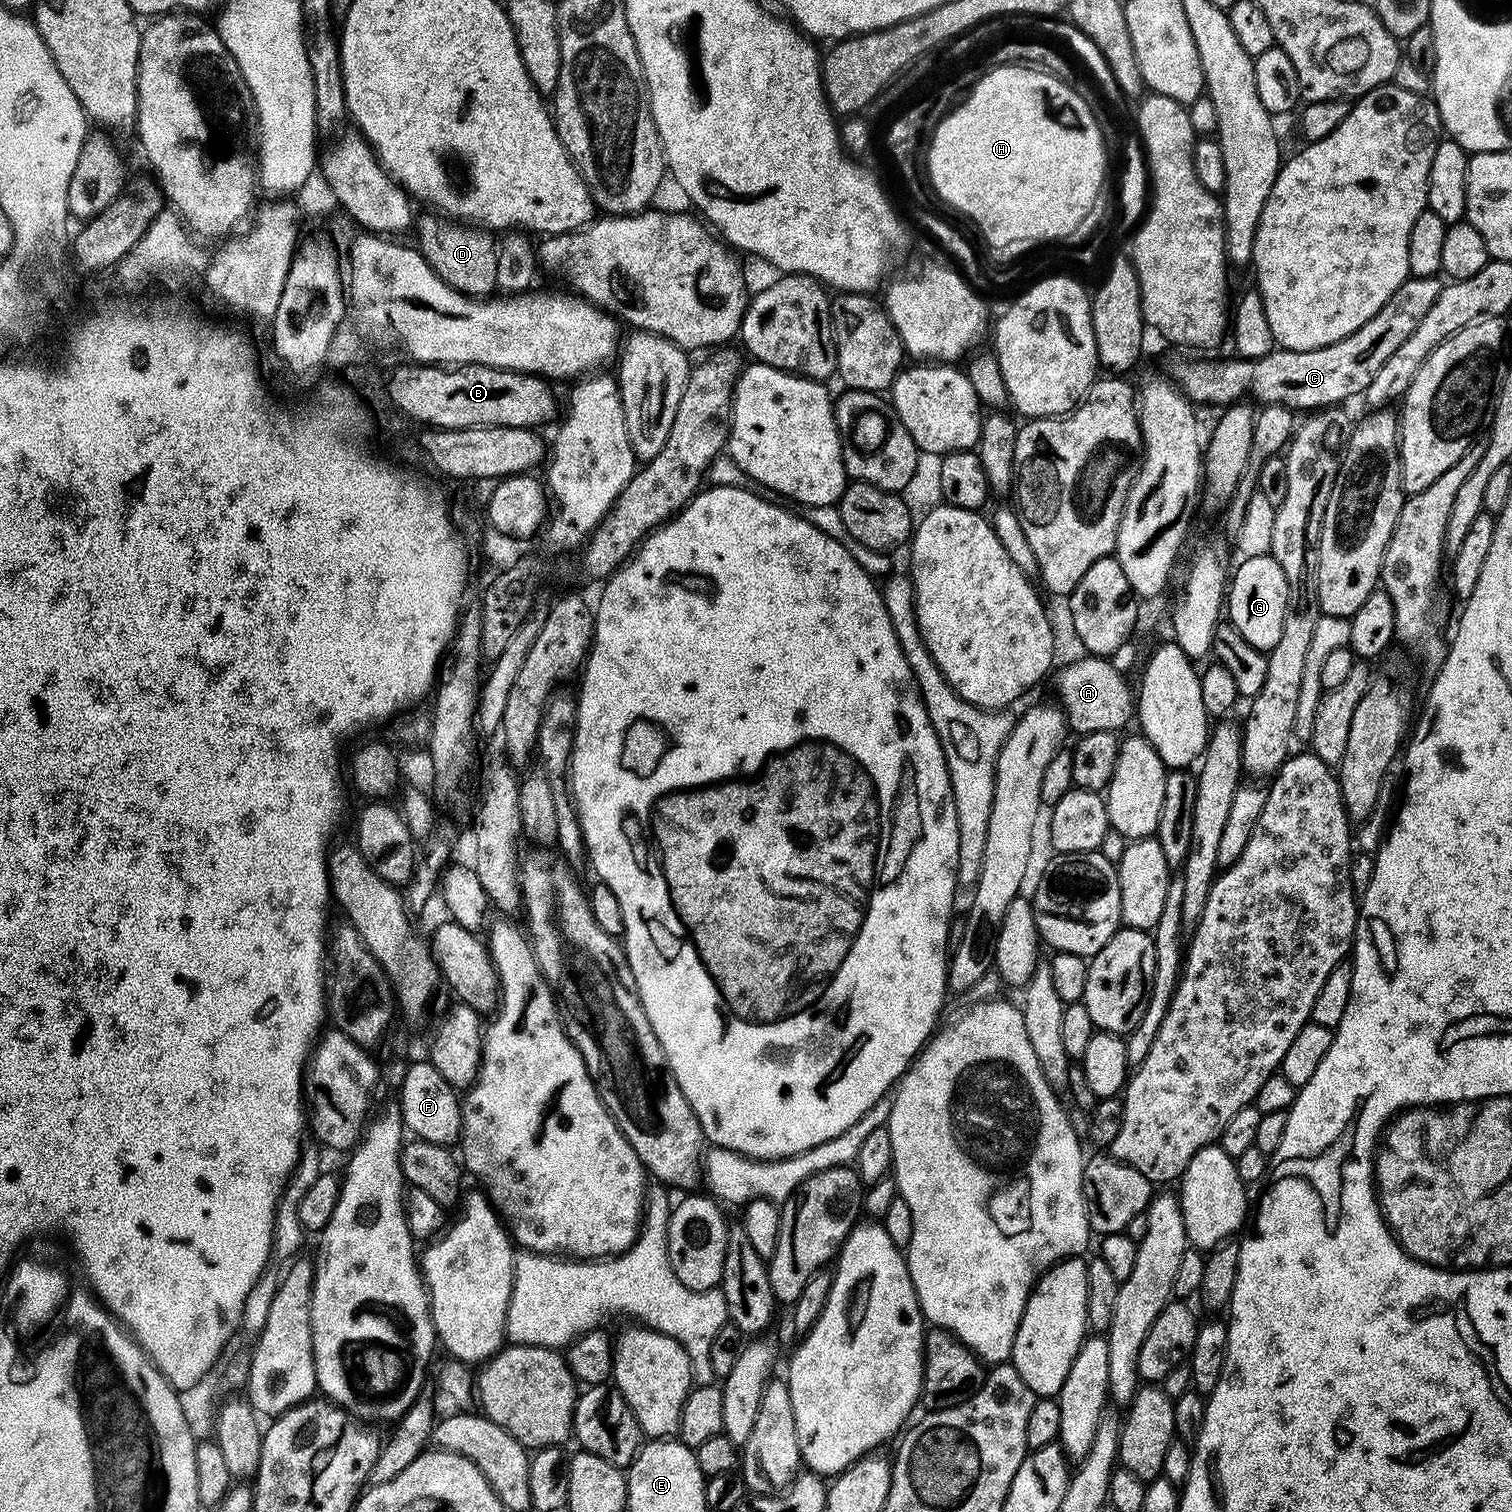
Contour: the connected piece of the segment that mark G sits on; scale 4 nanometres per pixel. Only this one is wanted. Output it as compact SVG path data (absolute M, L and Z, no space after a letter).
M1246 556L1239 561L1236 573L1230 576L1226 588L1226 616L1233 628L1262 653L1269 653L1282 638L1282 622L1286 619L1288 583L1282 566L1271 556Z

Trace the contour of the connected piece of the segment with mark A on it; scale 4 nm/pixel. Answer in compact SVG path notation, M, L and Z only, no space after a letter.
M1091 654L1081 655L1081 660L1068 664L1056 676L1056 696L1059 707L1064 713L1068 727L1073 733L1083 734L1085 732L1115 732L1119 733L1128 723L1133 723L1134 713L1138 708L1138 700L1134 695L1134 688L1128 685L1128 680L1112 665L1111 659Z

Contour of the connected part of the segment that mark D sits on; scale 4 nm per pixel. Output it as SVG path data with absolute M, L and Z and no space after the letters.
M432 214L415 221L416 246L424 259L440 278L452 289L470 298L489 297L496 289L498 246L489 231L476 226L448 226L439 228L437 217Z

